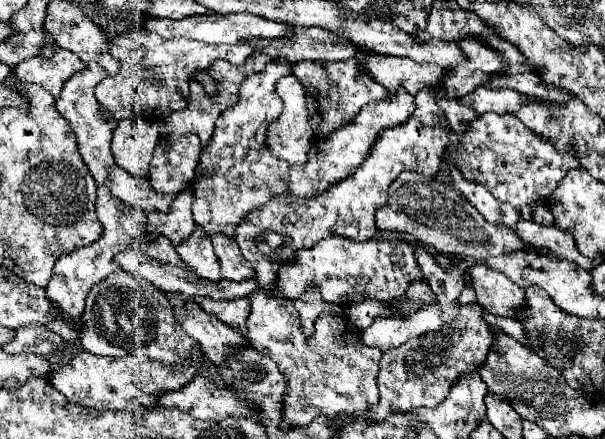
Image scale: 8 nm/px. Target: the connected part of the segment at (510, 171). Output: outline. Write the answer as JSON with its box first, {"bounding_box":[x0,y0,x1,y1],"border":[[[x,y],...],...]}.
{"bounding_box":[444,114,578,208],"border":[[[482,114],[470,122],[468,130],[458,136],[458,146],[446,146],[444,162],[454,166],[466,180],[474,180],[492,192],[500,202],[508,202],[514,208],[524,206],[524,202],[534,202],[548,198],[556,190],[558,182],[566,176],[566,170],[576,168],[578,162],[572,154],[558,154],[544,142],[536,138],[526,126],[520,126],[518,118],[510,114]]]}

